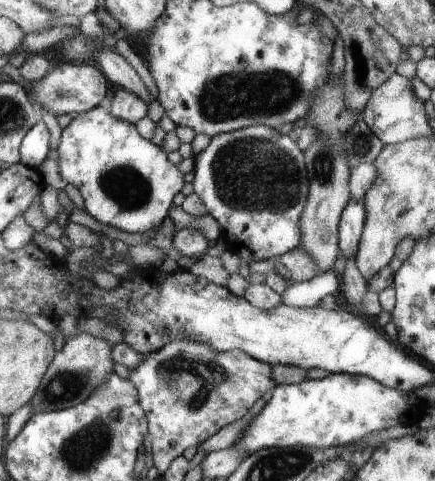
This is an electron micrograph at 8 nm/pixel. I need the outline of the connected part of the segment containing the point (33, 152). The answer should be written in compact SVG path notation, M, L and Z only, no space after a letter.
M44 122L35 124L25 134L21 142L19 153L20 162L31 169L37 169L51 151L50 134Z

